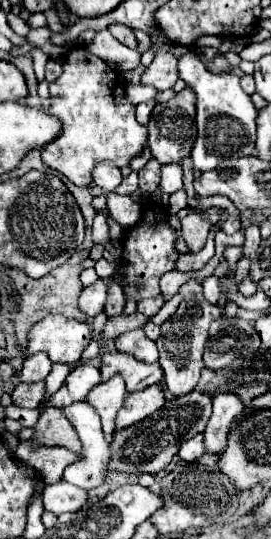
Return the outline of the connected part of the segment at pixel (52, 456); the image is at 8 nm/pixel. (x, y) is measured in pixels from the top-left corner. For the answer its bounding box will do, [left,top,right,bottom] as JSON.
[17,440,81,484]

